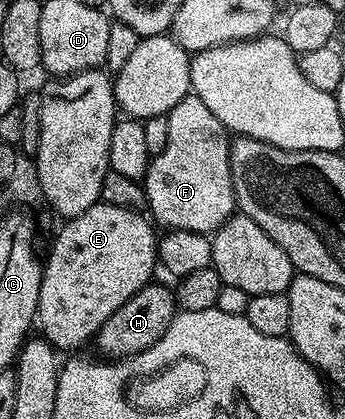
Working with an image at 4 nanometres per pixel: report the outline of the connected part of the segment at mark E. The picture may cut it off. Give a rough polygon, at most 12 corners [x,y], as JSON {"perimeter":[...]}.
{"perimeter":[[101,200],[63,221],[36,322],[84,345],[150,285],[145,213]]}

